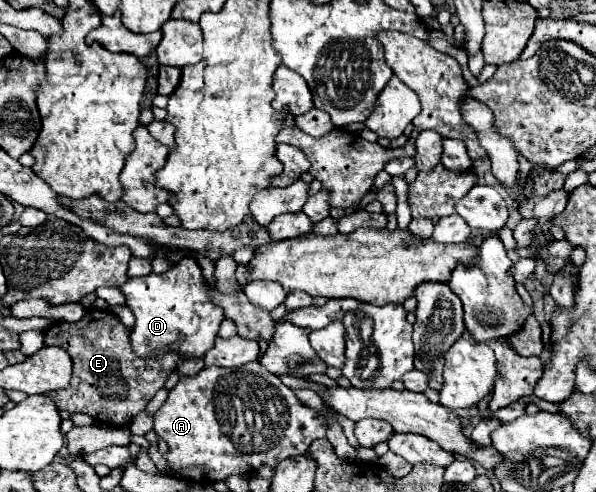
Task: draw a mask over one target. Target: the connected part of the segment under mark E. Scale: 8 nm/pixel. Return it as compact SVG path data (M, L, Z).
M90 309L86 311L86 315L76 321L76 323L52 323L46 331L44 331L44 345L58 345L64 347L68 351L68 355L72 357L74 363L74 371L72 371L72 381L66 389L60 391L52 391L48 393L54 403L60 409L66 409L70 413L78 411L78 413L86 413L92 415L98 423L108 425L108 427L128 427L132 423L132 419L146 407L146 403L154 397L154 393L164 387L168 375L174 371L176 363L178 363L178 355L176 351L166 351L164 355L150 355L150 357L138 357L132 351L130 345L130 337L128 337L128 329L122 325L122 321L110 313L104 311L104 319L98 319L98 311Z

